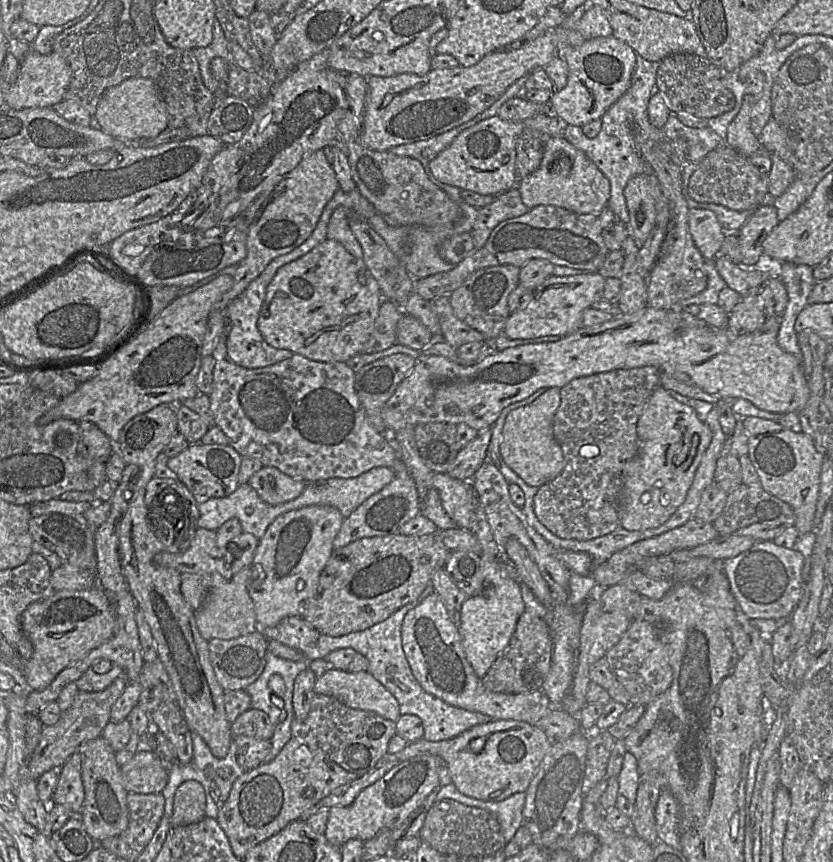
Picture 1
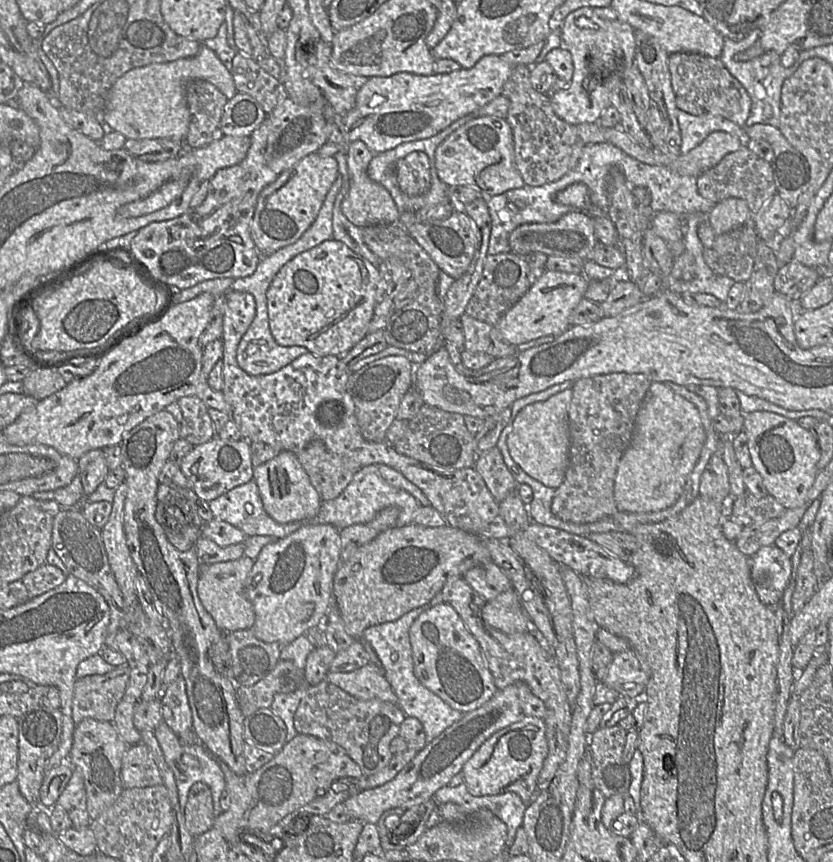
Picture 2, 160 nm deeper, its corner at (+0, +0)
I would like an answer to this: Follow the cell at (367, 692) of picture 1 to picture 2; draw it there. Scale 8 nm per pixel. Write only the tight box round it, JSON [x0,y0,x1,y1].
[325,662,397,704]

